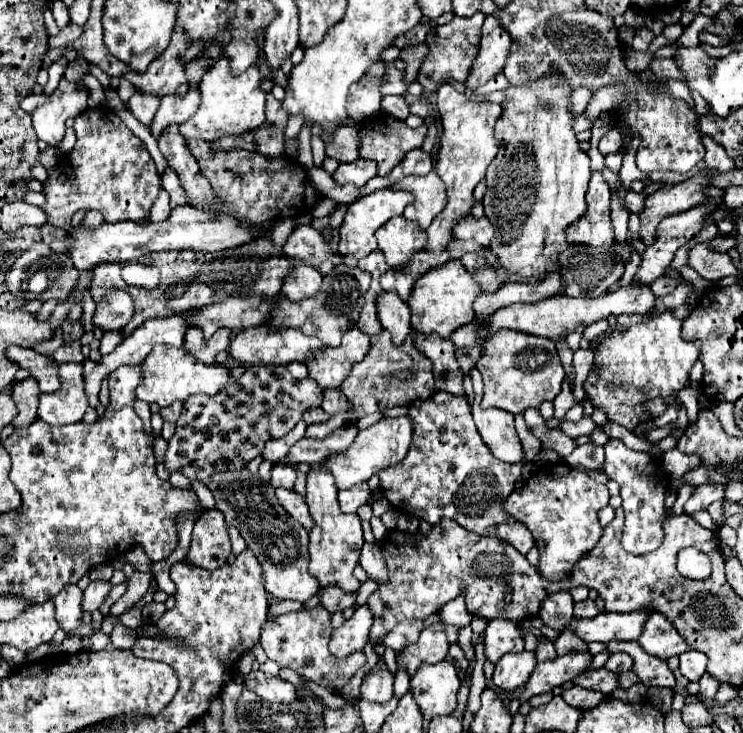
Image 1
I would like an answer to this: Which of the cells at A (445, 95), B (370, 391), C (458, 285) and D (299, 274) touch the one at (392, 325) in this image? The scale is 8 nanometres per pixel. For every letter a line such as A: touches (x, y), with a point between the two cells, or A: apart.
A: touches (396, 292)
B: touches (392, 339)
C: touches (410, 316)
D: apart

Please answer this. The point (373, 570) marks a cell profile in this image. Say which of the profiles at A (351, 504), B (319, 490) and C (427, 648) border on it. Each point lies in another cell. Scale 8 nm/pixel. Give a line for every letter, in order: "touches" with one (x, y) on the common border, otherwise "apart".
A: apart
B: touches (360, 552)
C: apart

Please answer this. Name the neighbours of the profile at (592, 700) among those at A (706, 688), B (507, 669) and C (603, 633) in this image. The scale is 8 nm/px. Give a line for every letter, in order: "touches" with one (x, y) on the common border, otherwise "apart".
A: apart
B: apart
C: apart

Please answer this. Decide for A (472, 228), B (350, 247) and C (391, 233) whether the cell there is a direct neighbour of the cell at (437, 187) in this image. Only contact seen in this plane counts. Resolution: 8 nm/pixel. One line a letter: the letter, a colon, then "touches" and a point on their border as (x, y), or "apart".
A: apart
B: touches (406, 192)
C: touches (414, 222)

